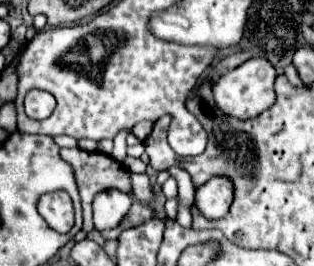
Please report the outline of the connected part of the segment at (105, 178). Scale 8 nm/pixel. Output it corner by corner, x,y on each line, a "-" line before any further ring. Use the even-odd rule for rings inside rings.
61,149
61,157
73,167
83,205
83,231
93,229
91,203
93,197
111,187
131,193
131,181
117,161
103,153
87,153
83,149

